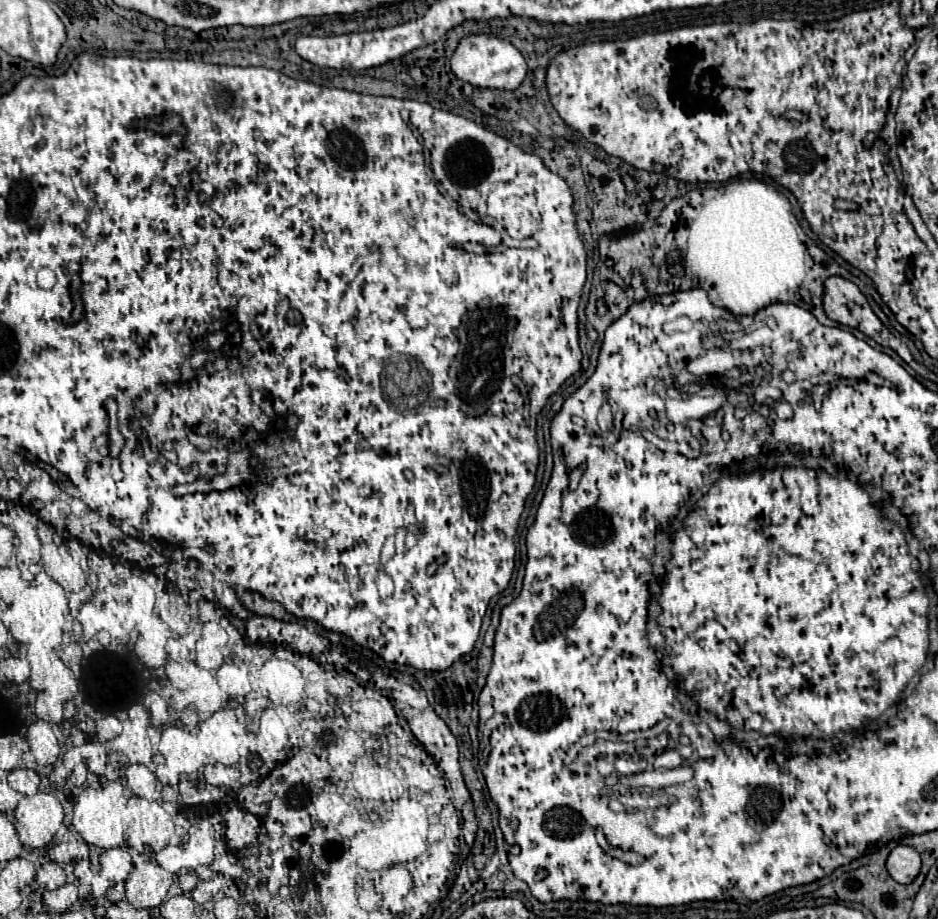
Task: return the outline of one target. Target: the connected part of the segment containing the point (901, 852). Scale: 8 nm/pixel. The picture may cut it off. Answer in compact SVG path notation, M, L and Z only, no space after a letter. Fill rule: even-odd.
M895 846L887 858L887 872L899 884L911 884L921 870L919 852L911 846Z

